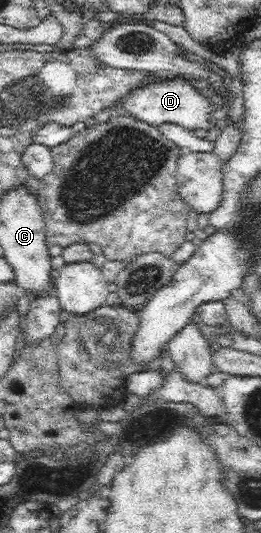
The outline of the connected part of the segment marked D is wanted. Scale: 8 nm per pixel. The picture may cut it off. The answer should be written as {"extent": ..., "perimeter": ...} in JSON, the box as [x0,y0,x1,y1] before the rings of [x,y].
{"extent":[121,77,217,131],"perimeter":[[[184,77],[152,80],[137,88],[132,88],[121,103],[127,114],[149,124],[158,125],[164,122],[172,122],[192,131],[196,129],[210,130],[213,126],[212,113],[217,110],[216,104],[208,100],[202,92],[198,92],[198,89]]]}

